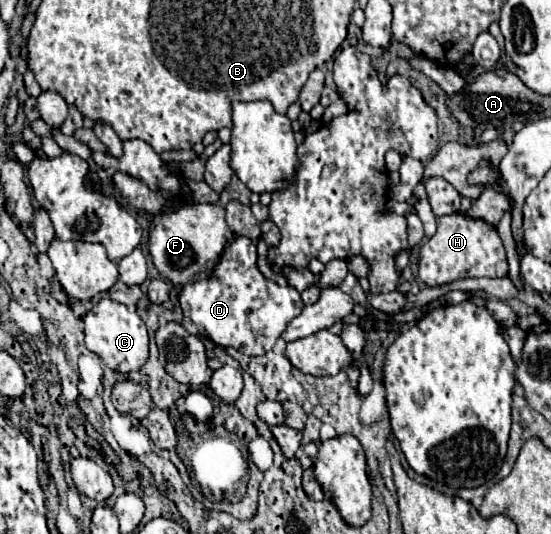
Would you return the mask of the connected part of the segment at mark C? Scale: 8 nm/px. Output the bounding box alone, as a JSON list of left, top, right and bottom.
[82,297,148,373]

